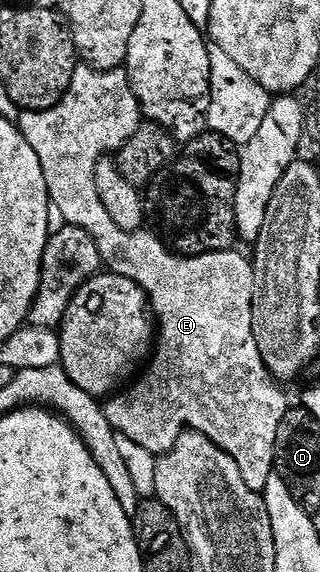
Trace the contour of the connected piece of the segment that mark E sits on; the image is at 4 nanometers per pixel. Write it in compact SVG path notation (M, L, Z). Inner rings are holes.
M85 63L79 64L78 70L72 75L72 83L68 87L68 91L62 96L58 105L52 106L51 109L23 112L17 118L16 124L22 130L22 134L28 139L28 143L32 143L32 151L36 151L36 155L40 159L40 167L44 171L44 179L48 183L50 204L56 210L57 216L59 213L63 217L61 220L65 224L72 227L80 227L88 235L92 235L92 239L102 256L103 264L109 272L116 275L124 275L124 279L132 279L132 283L136 283L145 293L150 295L150 306L154 309L157 325L156 344L141 376L129 387L113 394L105 402L104 408L108 415L108 423L112 423L114 432L118 435L128 435L128 439L132 439L132 443L137 443L139 447L144 447L144 451L155 455L172 451L172 447L176 447L176 439L180 439L180 435L187 431L208 435L208 439L212 439L212 443L216 443L216 447L228 451L228 455L232 455L232 459L236 459L236 467L240 467L240 475L244 475L244 483L248 483L248 487L252 487L254 493L265 494L268 487L268 479L274 473L276 431L280 431L280 419L284 419L288 402L286 402L285 395L282 394L283 386L275 381L274 376L270 374L264 359L260 355L260 347L256 347L256 335L252 331L254 267L251 258L249 256L241 257L238 251L198 253L195 257L183 257L181 253L174 252L157 232L151 231L151 233L146 233L147 231L139 231L137 233L129 233L120 227L116 227L116 223L112 223L112 215L108 215L108 211L104 208L104 203L100 203L100 195L96 195L96 163L102 160L107 151L117 151L123 145L128 144L132 139L132 135L136 135L136 131L141 129L144 124L142 108L132 91L132 87L128 83L125 68L113 69L112 71L104 71L102 73L99 69L92 69Z

